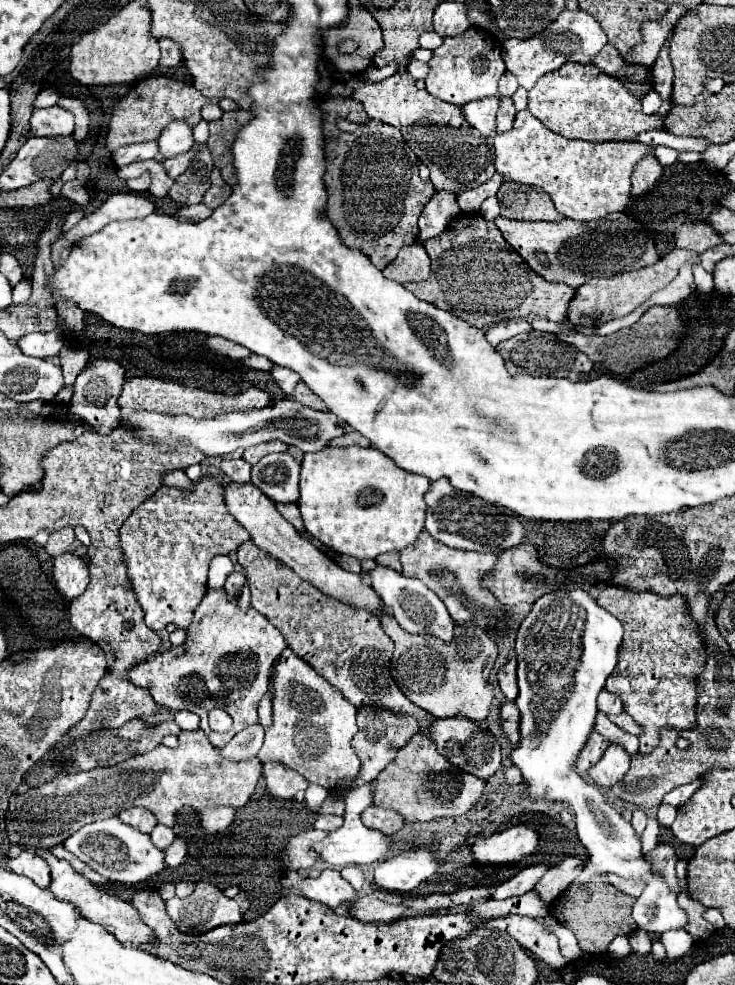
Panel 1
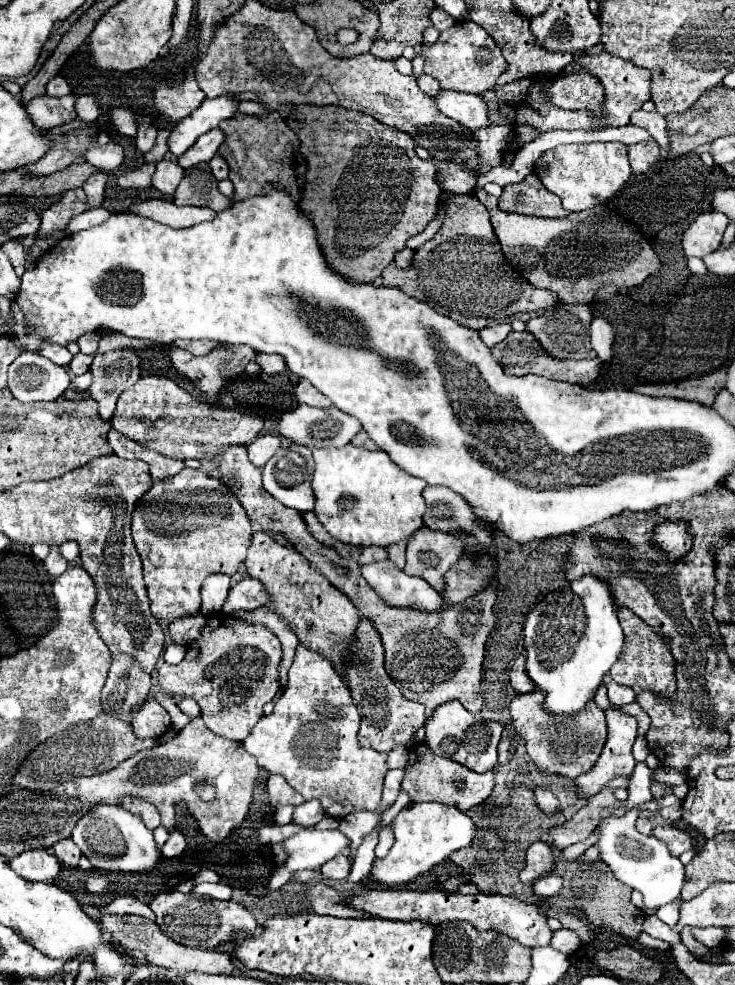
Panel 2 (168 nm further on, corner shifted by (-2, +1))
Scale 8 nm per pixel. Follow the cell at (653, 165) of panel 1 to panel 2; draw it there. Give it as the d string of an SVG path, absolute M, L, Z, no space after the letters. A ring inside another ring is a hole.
M647 140L647 142L637 142L627 146L629 148L629 160L631 160L631 168L635 174L643 174L651 164L655 164L661 156L661 148L655 140Z

